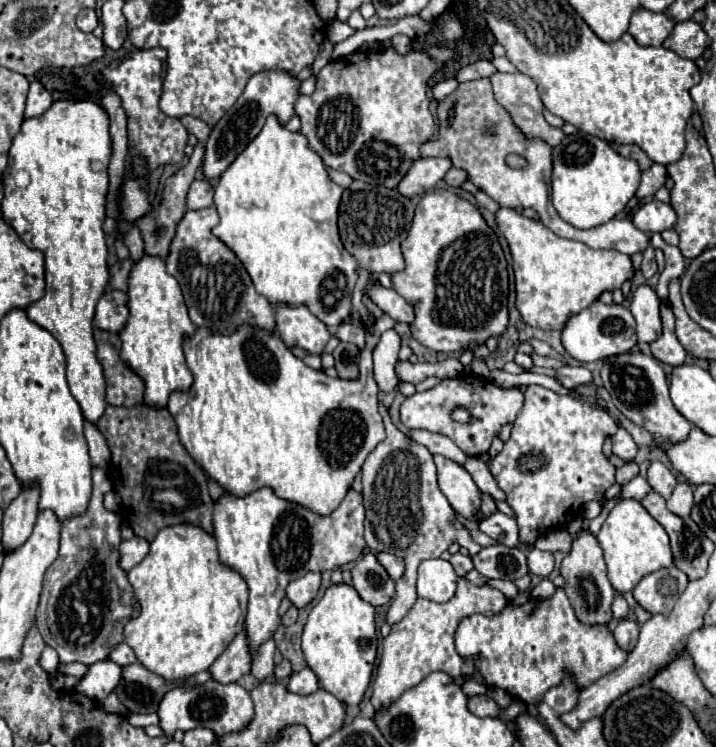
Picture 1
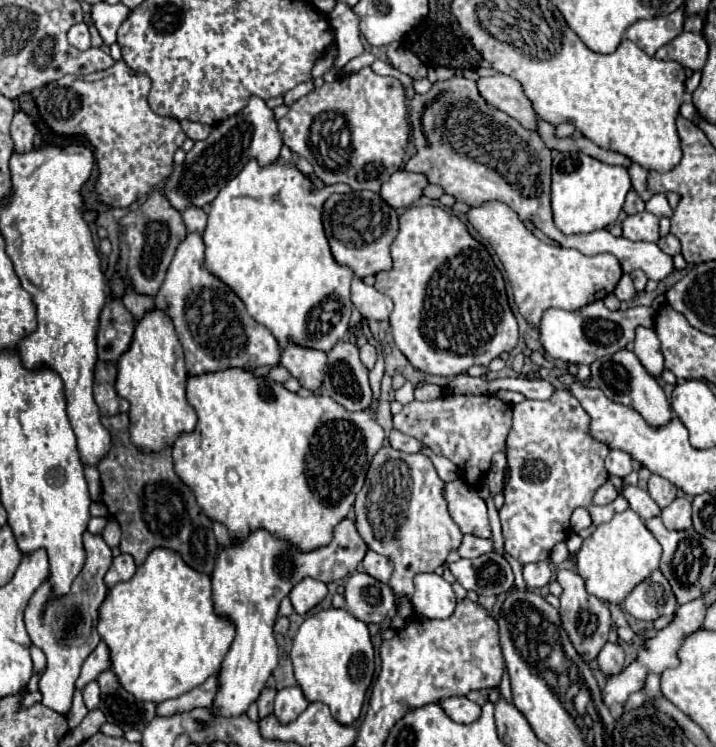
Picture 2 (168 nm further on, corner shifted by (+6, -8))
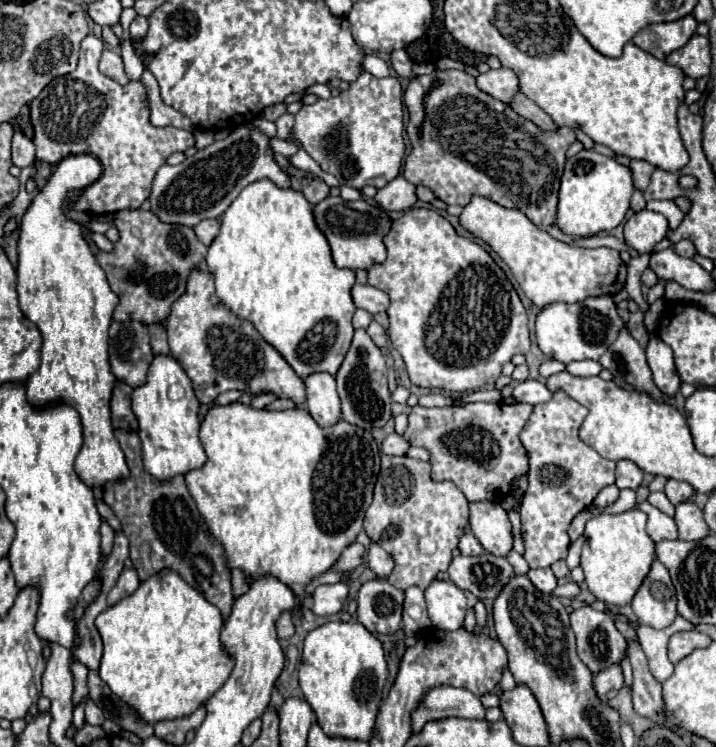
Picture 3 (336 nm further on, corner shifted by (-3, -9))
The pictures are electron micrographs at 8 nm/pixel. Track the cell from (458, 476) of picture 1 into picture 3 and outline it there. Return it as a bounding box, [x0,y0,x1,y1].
[470,502,512,558]

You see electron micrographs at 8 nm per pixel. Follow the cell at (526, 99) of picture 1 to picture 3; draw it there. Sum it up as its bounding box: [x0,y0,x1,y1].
[476,68,518,102]

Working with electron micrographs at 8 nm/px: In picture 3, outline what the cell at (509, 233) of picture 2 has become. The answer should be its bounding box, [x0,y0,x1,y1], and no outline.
[460,196,626,308]

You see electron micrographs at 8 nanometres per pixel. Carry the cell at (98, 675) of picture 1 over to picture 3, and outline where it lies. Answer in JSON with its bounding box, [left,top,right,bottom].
[84,700,104,726]

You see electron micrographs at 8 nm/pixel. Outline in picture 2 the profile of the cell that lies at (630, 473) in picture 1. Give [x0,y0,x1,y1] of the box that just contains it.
[595,481,619,505]

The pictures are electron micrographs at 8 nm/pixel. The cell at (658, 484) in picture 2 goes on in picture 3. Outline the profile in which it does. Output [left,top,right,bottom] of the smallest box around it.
[666,480,694,506]

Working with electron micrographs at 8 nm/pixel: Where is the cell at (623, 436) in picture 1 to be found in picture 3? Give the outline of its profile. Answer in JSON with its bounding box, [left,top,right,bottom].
[616,460,642,490]

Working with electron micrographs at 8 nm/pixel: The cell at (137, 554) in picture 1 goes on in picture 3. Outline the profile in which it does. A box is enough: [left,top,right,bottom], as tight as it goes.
[108,568,140,606]

